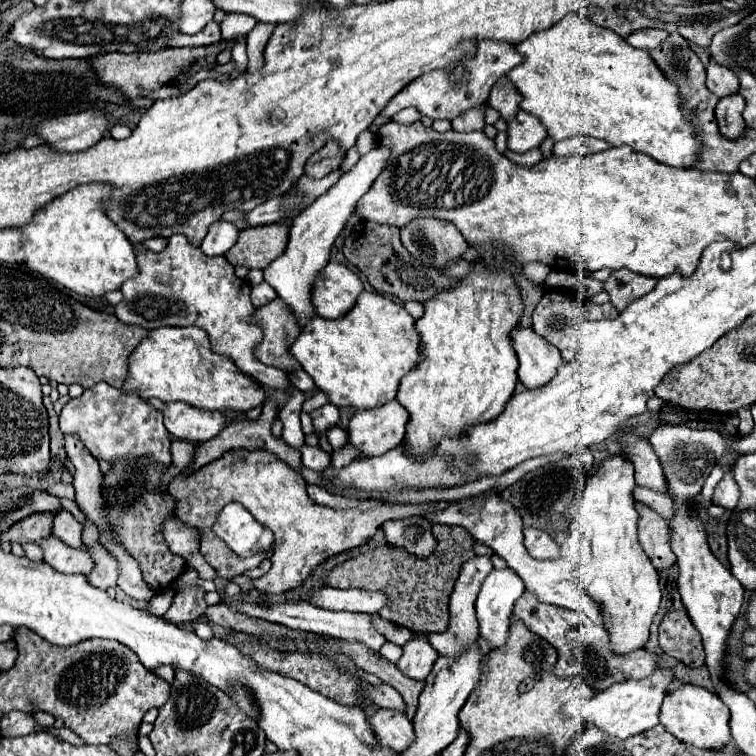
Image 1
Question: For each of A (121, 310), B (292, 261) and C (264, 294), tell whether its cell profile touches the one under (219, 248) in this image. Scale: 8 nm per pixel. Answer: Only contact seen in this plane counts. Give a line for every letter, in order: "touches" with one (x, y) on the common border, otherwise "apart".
A: touches (209, 254)
B: apart
C: apart

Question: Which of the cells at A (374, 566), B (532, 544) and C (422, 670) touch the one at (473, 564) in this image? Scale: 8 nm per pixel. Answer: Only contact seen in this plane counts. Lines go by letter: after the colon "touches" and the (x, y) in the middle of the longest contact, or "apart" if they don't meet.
A: touches (449, 601)
B: apart
C: touches (430, 644)

